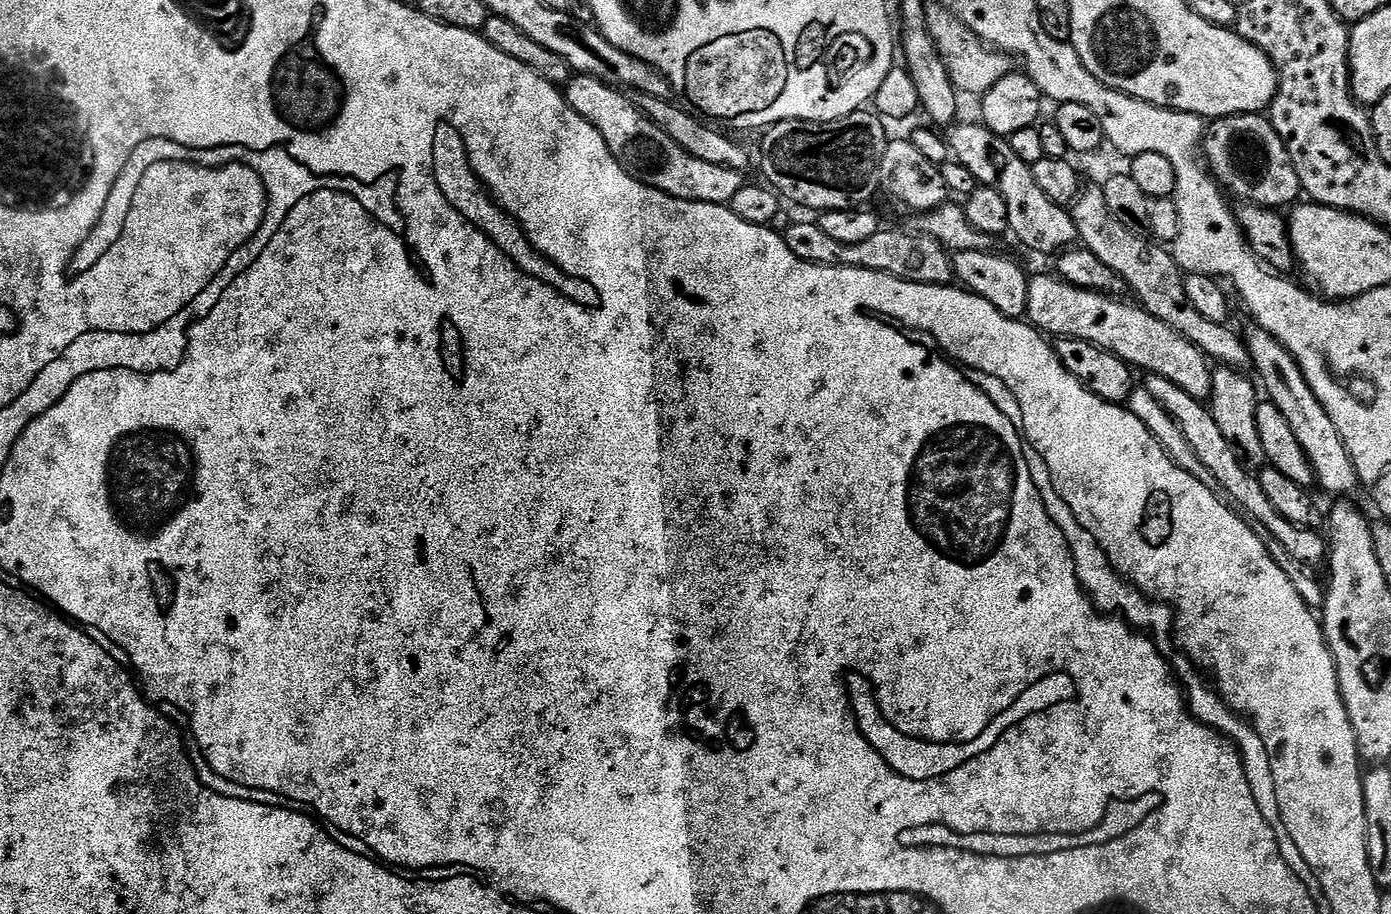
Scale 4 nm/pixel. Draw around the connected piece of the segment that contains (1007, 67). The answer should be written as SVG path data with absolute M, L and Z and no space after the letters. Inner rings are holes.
M932 6L925 14L928 23L929 34L936 43L938 54L941 56L945 68L953 86L961 93L977 92L983 94L988 92L994 82L998 82L1003 76L1013 71L1014 60L1007 52L1001 52L979 40L961 20L956 19L946 8Z

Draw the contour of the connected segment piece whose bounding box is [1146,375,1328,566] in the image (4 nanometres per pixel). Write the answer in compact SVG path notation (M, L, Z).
M1149 375L1147 379L1146 386L1150 390L1150 394L1154 394L1154 398L1158 398L1158 402L1162 402L1162 406L1170 414L1170 418L1174 418L1174 422L1178 422L1178 426L1182 426L1182 434L1186 434L1186 442L1190 442L1194 454L1198 454L1202 463L1217 476L1218 482L1222 482L1222 486L1226 486L1228 500L1238 502L1238 506L1250 510L1250 514L1254 514L1254 518L1258 518L1258 522L1266 525L1273 532L1274 538L1278 538L1278 542L1282 542L1282 546L1286 546L1299 562L1315 566L1323 565L1328 555L1325 537L1315 528L1303 528L1294 526L1294 522L1286 522L1286 518L1282 518L1282 514L1278 514L1278 510L1274 510L1270 498L1266 498L1266 490L1262 490L1259 479L1249 469L1244 468L1242 462L1238 462L1238 454L1234 454L1234 449L1230 446L1230 442L1226 442L1226 437L1222 435L1218 422L1214 422L1211 407L1205 401L1186 394L1186 390L1182 390L1182 386L1174 386L1174 382L1170 382L1166 378Z

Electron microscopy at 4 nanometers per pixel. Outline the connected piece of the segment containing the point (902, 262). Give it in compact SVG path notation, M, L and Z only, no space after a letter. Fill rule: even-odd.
M819 223L792 224L788 232L783 233L786 246L800 260L811 264L823 264L829 268L865 268L871 272L883 272L885 276L896 276L900 280L909 280L915 284L951 285L954 280L952 259L947 248L943 248L933 236L925 236L919 231L888 232L881 230L869 238L867 242L858 242L854 246L846 246L842 242L834 242L834 238L820 229Z

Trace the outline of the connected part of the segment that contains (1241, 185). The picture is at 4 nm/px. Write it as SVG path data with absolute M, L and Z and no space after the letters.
M1245 114L1213 119L1205 131L1202 152L1215 179L1229 193L1232 191L1240 202L1284 210L1284 207L1287 209L1301 199L1302 189L1294 162L1290 162L1290 154L1274 130L1271 119L1263 115Z

